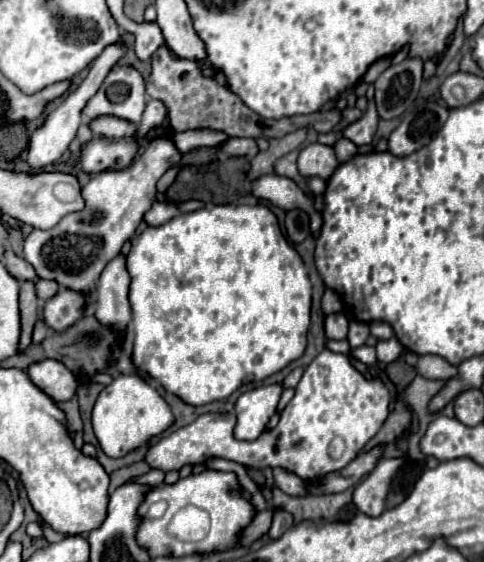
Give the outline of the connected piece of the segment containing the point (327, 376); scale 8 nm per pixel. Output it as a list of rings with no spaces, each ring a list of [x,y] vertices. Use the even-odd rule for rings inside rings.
[[[323,350],[305,368],[301,382],[295,388],[293,400],[281,412],[279,424],[271,430],[263,430],[257,440],[245,442],[233,436],[233,428],[237,426],[235,412],[211,412],[199,416],[193,424],[153,442],[147,450],[147,464],[151,468],[171,472],[181,470],[183,466],[203,464],[209,458],[225,458],[255,470],[285,468],[287,472],[317,484],[321,476],[337,472],[357,458],[357,454],[379,432],[389,416],[389,402],[391,392],[381,376],[365,378],[351,366],[345,354]],[[335,436],[345,440],[345,452],[341,458],[333,458],[329,454],[329,444]]]

